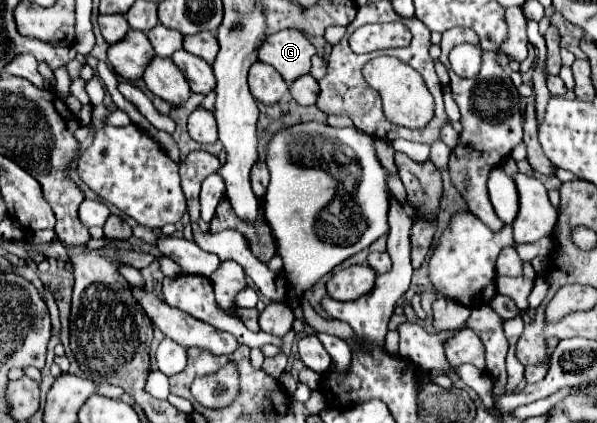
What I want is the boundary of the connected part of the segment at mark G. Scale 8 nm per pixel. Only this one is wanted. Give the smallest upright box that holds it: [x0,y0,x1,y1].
[259,29,315,83]

